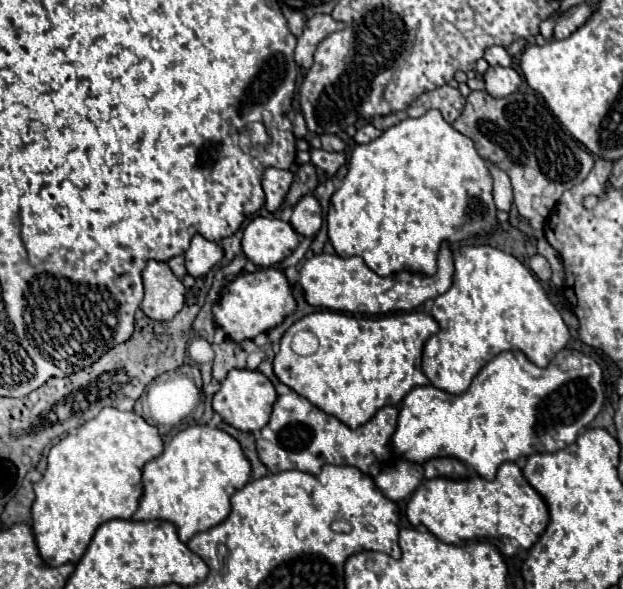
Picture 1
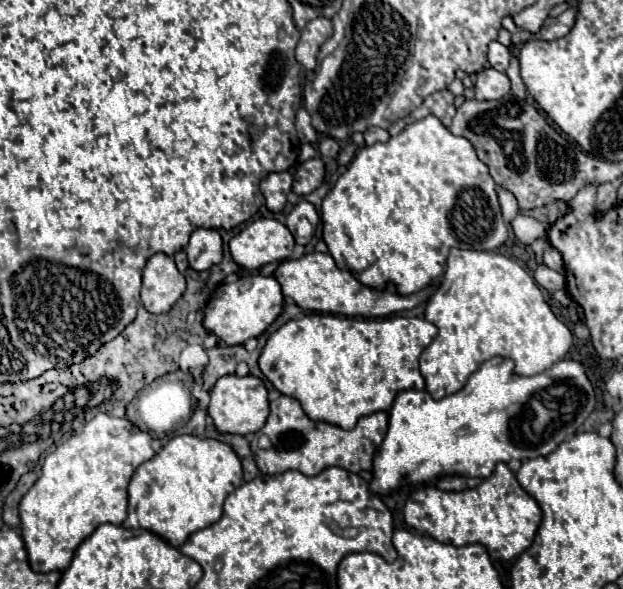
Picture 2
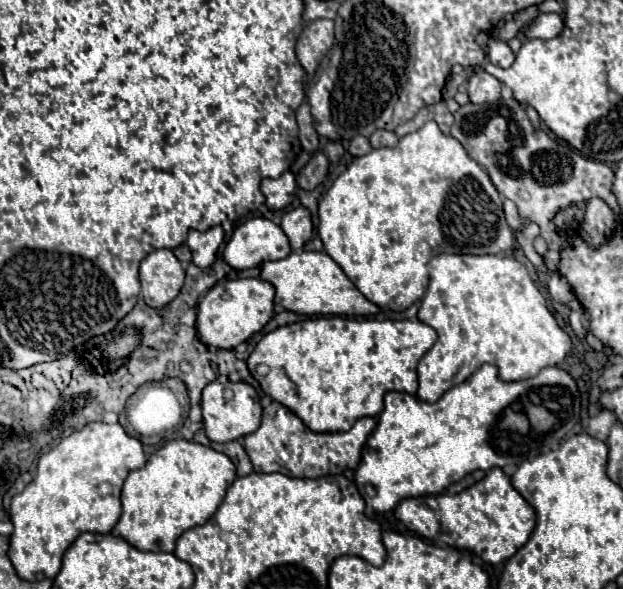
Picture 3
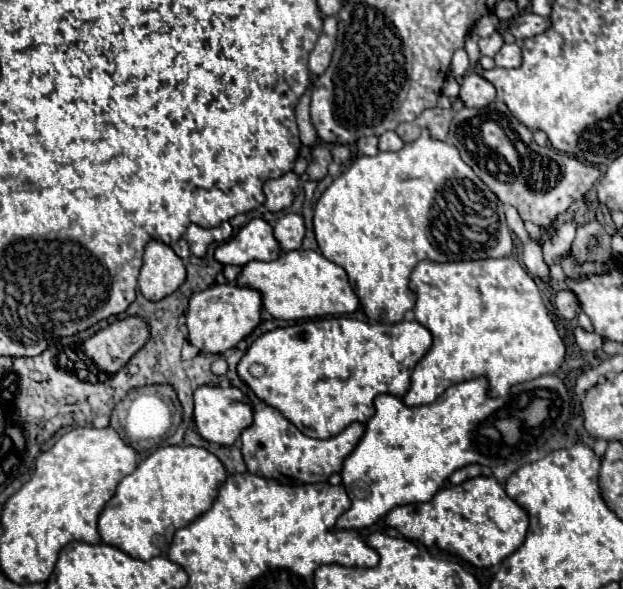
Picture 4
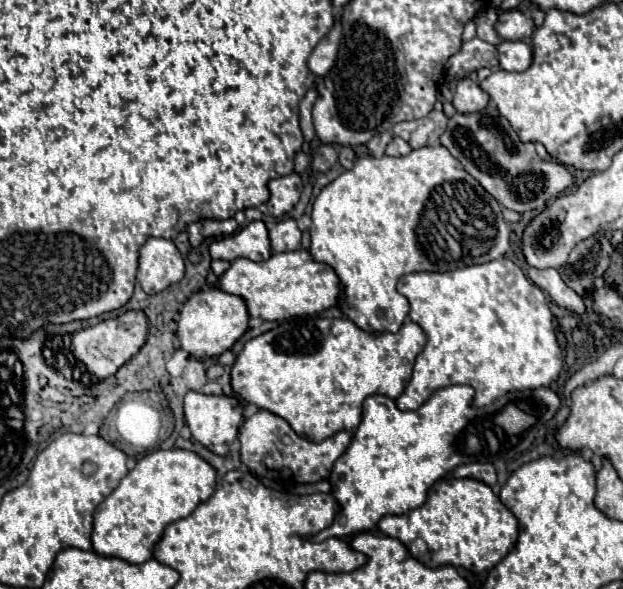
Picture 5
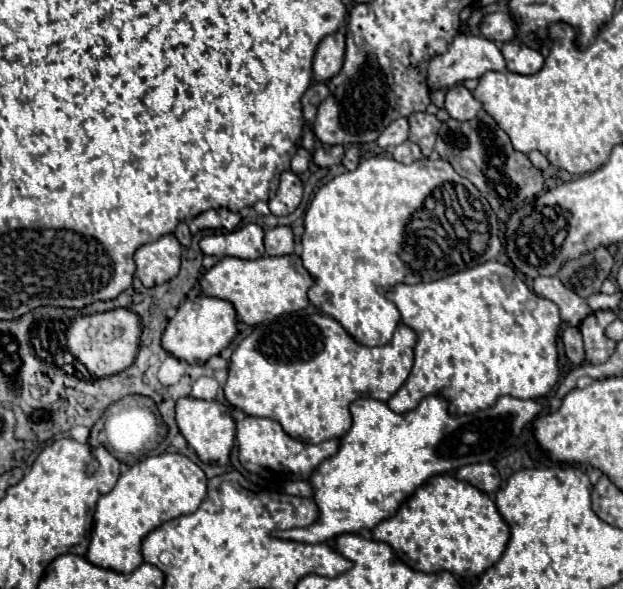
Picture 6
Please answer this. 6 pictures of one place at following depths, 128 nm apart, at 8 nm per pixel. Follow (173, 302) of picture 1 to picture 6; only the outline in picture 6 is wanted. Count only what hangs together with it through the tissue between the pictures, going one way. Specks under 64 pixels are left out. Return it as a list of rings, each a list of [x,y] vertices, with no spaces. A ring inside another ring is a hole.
[[[166,234],[152,244],[144,244],[134,254],[136,276],[146,288],[166,284],[180,270],[180,254],[182,246],[172,234]]]

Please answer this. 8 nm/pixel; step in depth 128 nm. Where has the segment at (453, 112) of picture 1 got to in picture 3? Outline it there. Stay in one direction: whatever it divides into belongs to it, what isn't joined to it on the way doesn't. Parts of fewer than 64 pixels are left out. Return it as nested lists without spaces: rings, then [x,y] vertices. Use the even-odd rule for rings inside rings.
[[[436,102],[436,104],[424,106],[414,120],[410,120],[408,124],[398,126],[394,132],[396,132],[398,136],[404,136],[404,134],[408,134],[408,132],[414,132],[416,128],[420,128],[420,126],[422,126],[424,122],[428,122],[428,120],[438,122],[440,130],[442,130],[444,134],[450,134],[450,126],[452,126],[452,122],[454,122],[454,116],[448,112],[448,108],[446,108],[444,102]]]

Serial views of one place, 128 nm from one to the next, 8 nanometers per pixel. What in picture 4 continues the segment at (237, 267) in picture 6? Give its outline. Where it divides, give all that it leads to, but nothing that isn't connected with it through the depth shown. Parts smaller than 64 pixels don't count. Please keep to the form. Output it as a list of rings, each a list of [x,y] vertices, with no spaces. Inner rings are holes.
[[[314,250],[282,252],[280,258],[272,262],[248,262],[242,268],[236,284],[262,292],[264,310],[282,320],[352,314],[362,306],[360,298],[348,282],[348,274],[344,272],[344,268],[326,260],[320,252]]]

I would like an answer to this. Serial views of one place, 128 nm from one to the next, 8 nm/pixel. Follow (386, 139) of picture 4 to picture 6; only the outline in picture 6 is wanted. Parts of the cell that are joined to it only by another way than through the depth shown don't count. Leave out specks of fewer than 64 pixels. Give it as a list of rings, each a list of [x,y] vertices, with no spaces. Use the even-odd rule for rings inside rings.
[[[406,140],[404,144],[398,144],[398,146],[392,150],[392,156],[394,156],[394,160],[404,162],[404,164],[410,164],[410,162],[414,162],[414,160],[424,158],[422,152],[420,152],[420,148],[418,148],[416,144],[408,142],[408,140]]]

